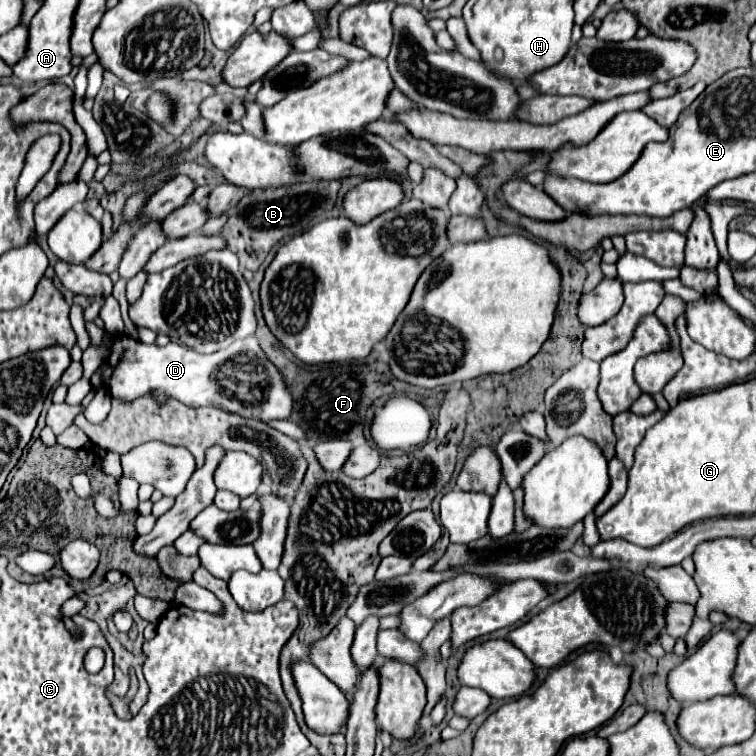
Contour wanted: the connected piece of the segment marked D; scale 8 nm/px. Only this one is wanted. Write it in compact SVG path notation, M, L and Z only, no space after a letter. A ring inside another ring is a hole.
M116 335L100 369L104 385L108 385L108 389L112 385L112 397L124 403L152 395L162 405L176 399L188 407L212 405L228 413L260 421L286 419L292 409L292 397L282 383L282 375L278 375L276 367L266 359L254 335L210 355L200 355L178 343L158 347L140 343L128 335Z

